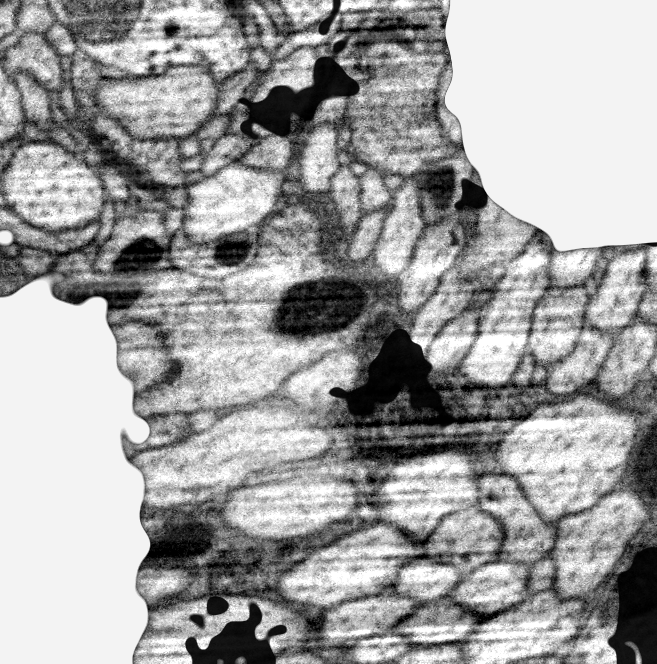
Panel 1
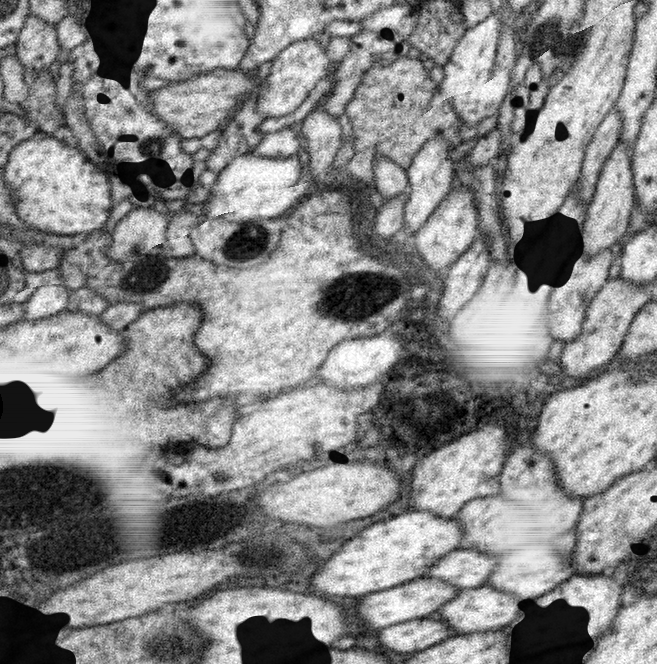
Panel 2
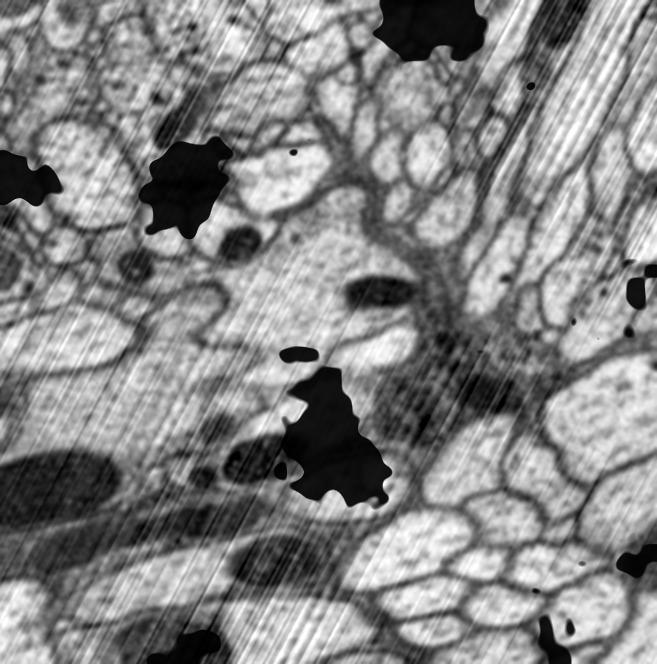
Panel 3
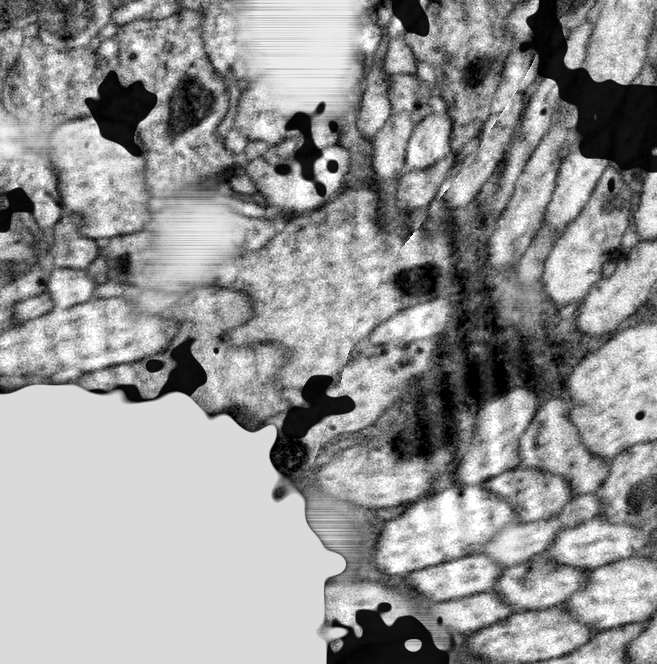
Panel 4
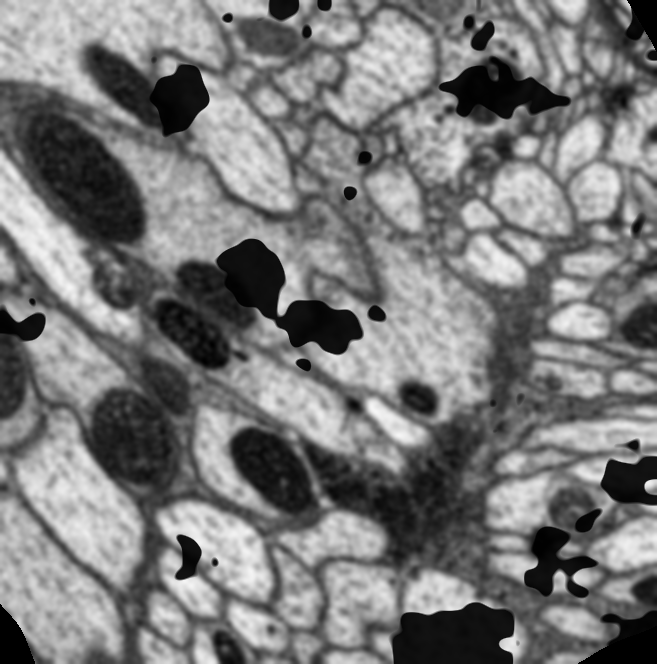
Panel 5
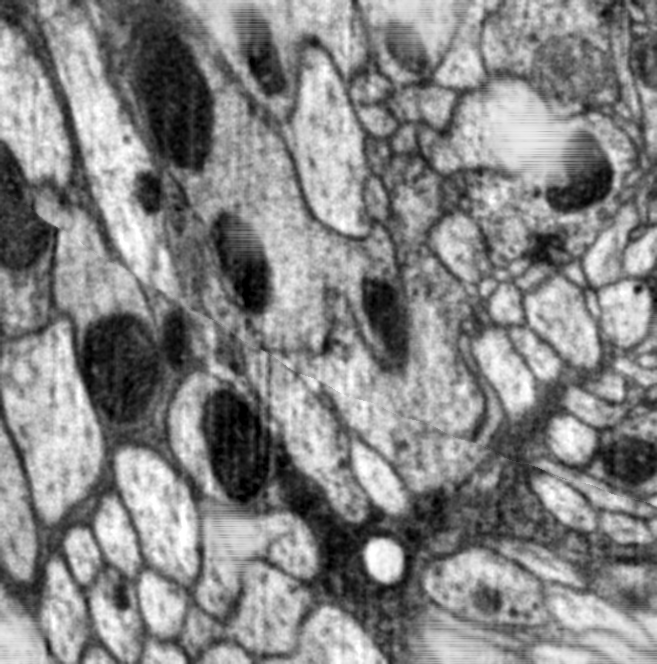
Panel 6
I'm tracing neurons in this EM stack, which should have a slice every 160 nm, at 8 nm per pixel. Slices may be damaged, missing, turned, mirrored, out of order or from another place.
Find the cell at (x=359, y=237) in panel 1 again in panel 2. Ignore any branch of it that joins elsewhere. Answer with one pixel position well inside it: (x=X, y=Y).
(x=388, y=219)

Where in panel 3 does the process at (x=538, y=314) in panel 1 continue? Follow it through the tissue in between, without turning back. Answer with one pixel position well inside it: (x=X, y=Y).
(x=566, y=282)

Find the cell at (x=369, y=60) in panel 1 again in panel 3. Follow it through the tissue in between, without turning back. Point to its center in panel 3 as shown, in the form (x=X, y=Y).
(x=409, y=94)

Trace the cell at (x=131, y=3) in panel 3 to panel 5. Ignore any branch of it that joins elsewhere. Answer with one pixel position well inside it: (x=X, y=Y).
(x=567, y=42)

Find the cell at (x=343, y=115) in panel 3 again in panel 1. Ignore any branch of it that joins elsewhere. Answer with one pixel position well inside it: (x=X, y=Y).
(x=318, y=159)

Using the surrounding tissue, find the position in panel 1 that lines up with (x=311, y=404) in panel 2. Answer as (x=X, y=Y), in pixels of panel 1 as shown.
(x=301, y=408)

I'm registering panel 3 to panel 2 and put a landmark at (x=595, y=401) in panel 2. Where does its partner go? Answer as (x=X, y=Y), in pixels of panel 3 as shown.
(x=585, y=405)

